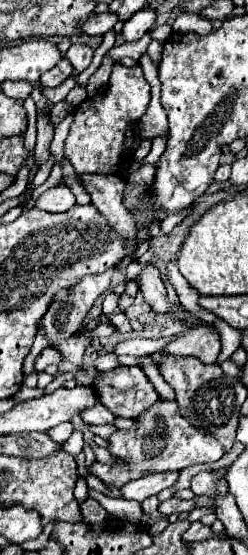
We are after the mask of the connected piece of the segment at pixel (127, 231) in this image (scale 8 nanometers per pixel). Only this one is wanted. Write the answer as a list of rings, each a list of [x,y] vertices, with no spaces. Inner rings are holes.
[[[77,174],[77,178],[91,196],[91,204],[123,238],[127,238],[127,244],[133,246],[131,238],[135,236],[137,228],[131,212],[121,202],[125,182],[115,174]]]

